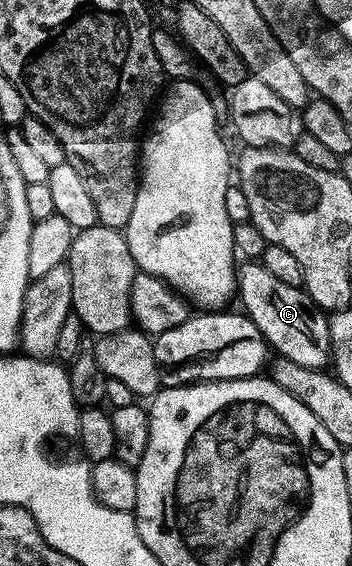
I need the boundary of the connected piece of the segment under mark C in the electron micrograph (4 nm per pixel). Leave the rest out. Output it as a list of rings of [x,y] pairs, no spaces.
[[[249,259],[237,270],[237,293],[239,294],[239,301],[241,297],[242,306],[240,305],[240,308],[245,316],[253,320],[255,327],[259,327],[259,331],[269,342],[269,348],[274,354],[291,359],[293,363],[299,363],[302,367],[311,367],[312,369],[325,369],[330,364],[329,317],[325,310],[320,309],[309,298],[304,288],[291,283],[282,283],[280,279],[275,279],[275,275],[271,275],[271,271],[265,269],[264,264]]]

